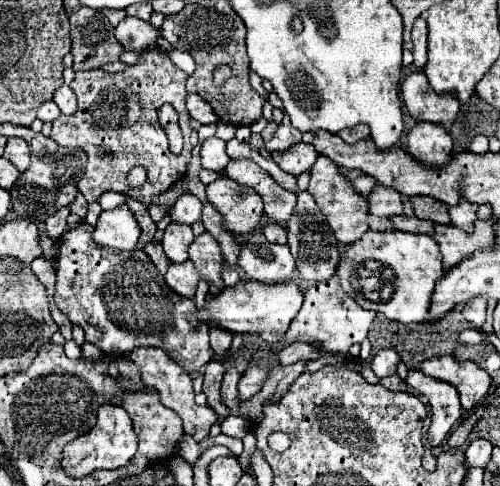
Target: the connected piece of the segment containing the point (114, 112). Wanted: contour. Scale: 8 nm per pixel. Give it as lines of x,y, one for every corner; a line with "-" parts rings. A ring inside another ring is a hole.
146,51
146,53
140,53
140,59
138,63
126,67
124,71
120,73
104,73
100,69
94,69
94,71
78,71
74,81
70,83
70,87
74,89
76,97
78,97
78,111
74,115
60,115
54,123
52,123
52,139
62,145
62,147
78,147
78,149
84,149
88,153
88,167
86,167
86,173
84,177
80,179
78,183
78,191
86,197
88,203
94,203
102,193
106,191
118,191
118,193
130,193
134,195
140,203
144,203
146,207
150,205
150,201
164,193
172,183
176,183
184,173
186,173
186,165
190,163
190,151
192,151
192,145
190,145
190,125
188,125
188,111
184,107
184,151
180,155
172,155
168,151
168,139
166,139
166,133
164,129
160,127
158,123
158,109
160,105
164,103
170,103
170,105
184,105
184,97
186,97
186,79
188,75
178,69
170,57
166,53
158,53
158,51
-
100,151
106,151
112,155
112,161
108,165
102,165
102,159
98,159
98,153
-
132,167
144,167
146,169
146,183
142,187
130,187
126,183
126,175
130,173

